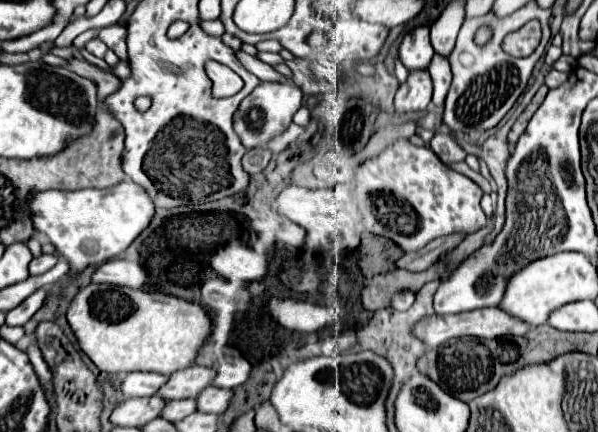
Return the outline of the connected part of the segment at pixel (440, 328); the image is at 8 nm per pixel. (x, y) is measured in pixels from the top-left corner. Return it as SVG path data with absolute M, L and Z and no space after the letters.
M480 308L480 310L470 310L470 312L460 312L460 314L448 314L448 316L426 316L420 322L414 324L412 334L424 342L424 346L440 346L442 342L450 340L450 338L460 338L460 336L474 336L474 338L498 338L498 336L508 336L508 334L516 334L522 336L526 334L530 326L518 318L512 318L510 314L506 314L500 308Z

